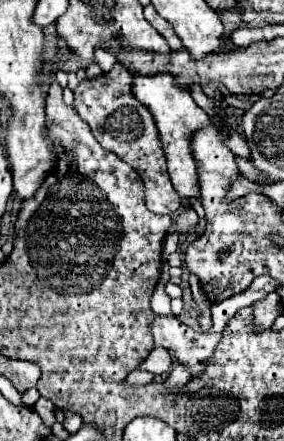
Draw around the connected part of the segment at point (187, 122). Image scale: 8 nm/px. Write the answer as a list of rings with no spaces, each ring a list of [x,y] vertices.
[[[155,73],[155,75],[133,75],[133,95],[151,111],[159,135],[161,145],[167,157],[167,167],[171,181],[175,185],[175,191],[187,199],[189,195],[199,197],[199,183],[197,183],[197,167],[193,161],[193,155],[189,151],[189,131],[195,131],[197,127],[203,127],[209,123],[207,113],[193,101],[187,87],[177,85],[177,79],[171,73]]]

